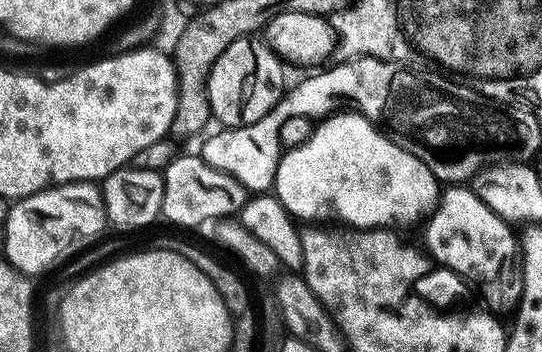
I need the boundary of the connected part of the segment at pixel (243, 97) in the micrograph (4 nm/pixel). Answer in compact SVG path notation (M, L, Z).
M260 36L234 40L214 60L208 73L208 106L211 115L224 128L254 124L280 103L286 92L285 63L279 54Z

